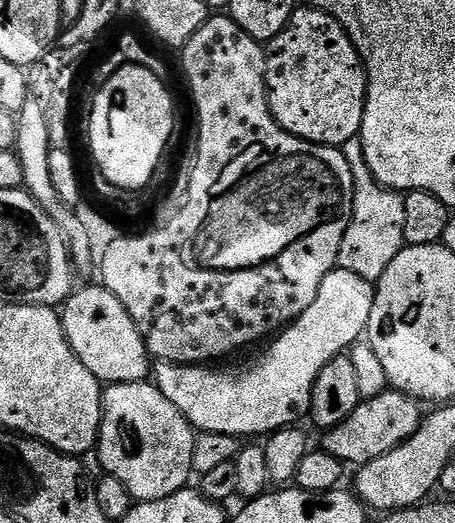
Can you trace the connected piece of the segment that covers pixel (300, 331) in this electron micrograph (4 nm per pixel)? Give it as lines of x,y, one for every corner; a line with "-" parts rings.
335,267
326,276
324,283
320,283
320,291
316,291
312,307
308,307
304,315
300,315
291,325
281,330
265,346
266,354
256,358
251,365
242,365
239,369
230,370
218,369
222,367
158,363
152,369
153,384
165,395
168,403
175,405
190,420
199,434
223,433
226,437
258,439
258,436
261,438
263,435
272,434
277,429
297,426
298,420
309,414
312,387
320,371
324,371
324,367
332,359
343,356
351,347
357,346
365,334
372,315
374,290
375,286
360,275

